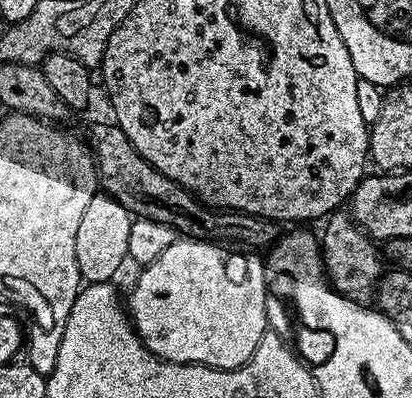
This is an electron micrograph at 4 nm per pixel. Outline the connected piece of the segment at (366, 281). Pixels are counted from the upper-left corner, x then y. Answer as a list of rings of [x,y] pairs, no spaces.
[[[335,212],[325,219],[326,231],[321,231],[322,264],[324,273],[336,292],[353,302],[369,303],[374,288],[384,273],[382,258],[373,241],[354,225],[349,213]]]

